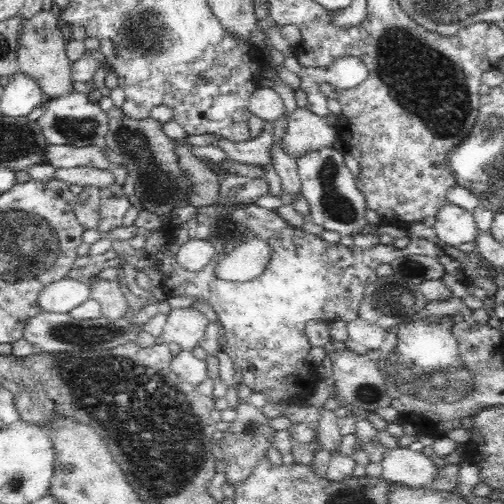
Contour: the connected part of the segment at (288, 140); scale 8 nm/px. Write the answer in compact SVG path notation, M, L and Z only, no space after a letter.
M298 107L289 114L287 132L280 146L292 159L298 160L308 152L333 147L337 139L336 127L328 126L324 117L306 107Z

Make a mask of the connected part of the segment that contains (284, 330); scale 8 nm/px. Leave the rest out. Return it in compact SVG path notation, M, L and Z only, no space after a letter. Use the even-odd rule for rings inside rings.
M224 202L224 206L217 206L215 203L212 206L198 207L196 218L192 218L192 220L188 220L188 222L184 222L179 226L166 228L168 228L167 233L170 244L169 249L162 256L162 262L160 262L163 281L162 290L170 296L194 297L199 302L205 302L212 306L218 316L218 322L223 325L223 330L225 330L226 343L222 347L224 347L226 354L232 358L234 364L240 366L243 374L242 384L249 386L252 392L264 393L266 400L272 403L296 400L298 402L296 406L308 406L308 404L304 404L306 402L304 396L308 396L310 392L313 392L319 381L318 376L316 376L316 367L305 360L308 351L312 348L306 335L308 322L321 320L324 322L342 321L347 323L358 317L359 304L363 299L364 289L368 287L368 284L376 282L376 270L380 265L389 264L395 258L405 254L411 255L416 253L432 256L439 260L448 274L455 276L465 287L473 284L473 280L477 277L493 280L496 272L502 271L496 270L494 266L488 263L486 258L482 258L479 254L471 252L468 253L468 256L466 252L460 251L456 247L446 244L434 244L434 242L423 238L411 239L409 247L403 249L398 249L390 244L379 244L365 249L356 246L345 247L340 243L328 244L319 235L310 234L301 228L288 224L277 211L262 208L262 206L258 206L254 202L246 205L240 204L240 206ZM254 239L267 242L268 246L273 250L272 254L270 254L270 262L264 268L264 272L258 278L254 278L254 280L244 284L217 280L215 271L217 265L221 262L220 260L228 252L232 252L234 248L242 244L244 240ZM189 240L207 240L214 245L215 251L211 262L208 262L204 269L198 273L187 272L177 262L179 248Z

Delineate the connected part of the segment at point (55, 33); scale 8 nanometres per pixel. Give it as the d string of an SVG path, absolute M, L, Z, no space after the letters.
M42 9L36 16L24 20L18 33L16 54L19 72L32 77L42 87L47 98L58 98L74 90L71 62L67 57L66 44L58 25L57 9Z

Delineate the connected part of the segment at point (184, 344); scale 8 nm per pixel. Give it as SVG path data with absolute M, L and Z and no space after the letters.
M194 307L171 308L162 334L168 341L176 342L182 351L192 351L208 328L208 318Z

